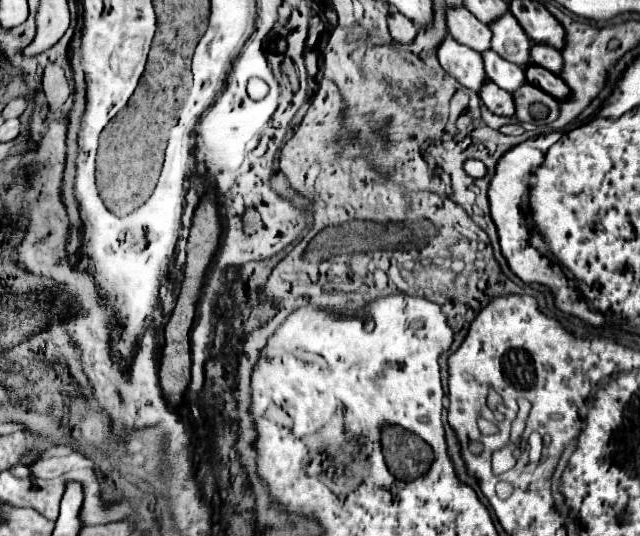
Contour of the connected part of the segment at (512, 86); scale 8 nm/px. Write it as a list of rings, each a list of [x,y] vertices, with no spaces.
[[[493,50],[483,52],[481,58],[483,58],[483,64],[485,64],[485,74],[495,84],[499,84],[503,90],[513,92],[521,84],[525,84],[525,72],[523,72],[521,66],[497,56],[497,52],[493,52]]]

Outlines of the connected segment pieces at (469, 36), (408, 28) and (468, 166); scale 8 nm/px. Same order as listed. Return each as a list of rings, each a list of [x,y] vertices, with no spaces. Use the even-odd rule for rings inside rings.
[[[453,6],[445,10],[447,32],[461,44],[471,46],[477,52],[491,48],[491,30],[479,22],[467,8]]]
[[[391,12],[389,14],[389,32],[391,32],[391,38],[397,40],[397,42],[411,42],[417,34],[417,28],[413,22],[409,22],[407,16],[401,16],[399,12]]]
[[[465,160],[465,162],[463,162],[463,168],[465,168],[465,172],[467,172],[469,176],[473,176],[473,178],[485,176],[485,166],[483,166],[483,162],[479,162],[479,160]]]

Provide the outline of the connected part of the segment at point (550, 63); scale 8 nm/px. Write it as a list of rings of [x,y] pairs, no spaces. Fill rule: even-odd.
[[[531,44],[531,60],[551,70],[553,74],[561,72],[561,52],[557,52],[557,48],[549,48],[545,44]]]

